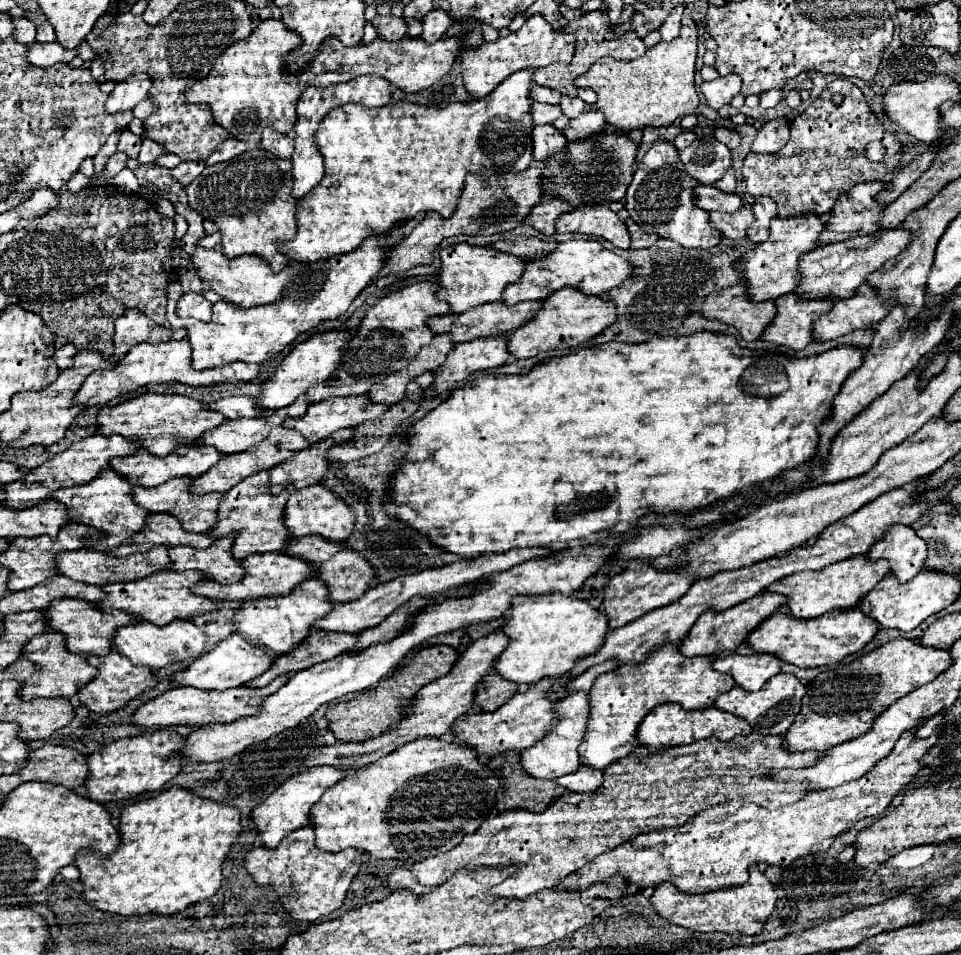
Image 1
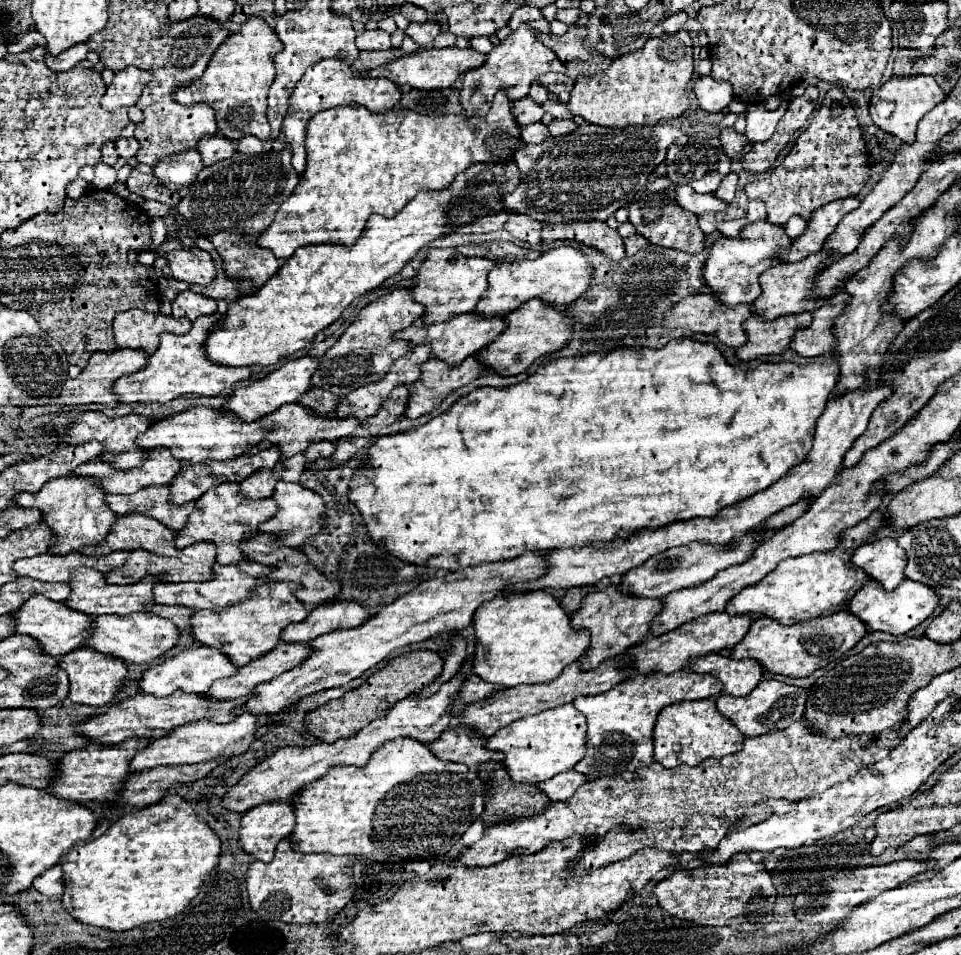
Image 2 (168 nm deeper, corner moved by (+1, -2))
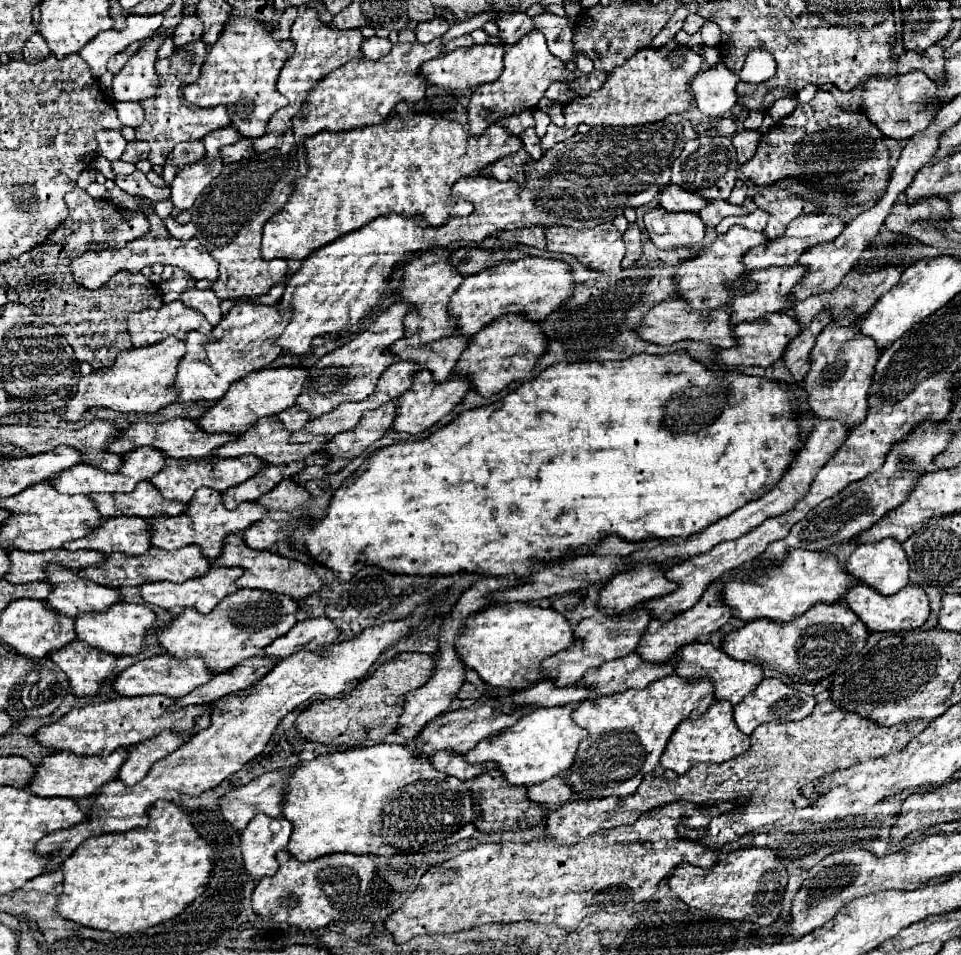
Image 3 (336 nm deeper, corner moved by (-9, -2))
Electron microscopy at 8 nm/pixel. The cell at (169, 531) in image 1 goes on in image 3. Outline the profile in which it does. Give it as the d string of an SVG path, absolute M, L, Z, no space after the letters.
M114 516L108 518L98 532L90 532L82 540L66 544L66 550L98 550L98 552L124 552L132 556L146 554L152 548L152 530L146 520L138 516Z

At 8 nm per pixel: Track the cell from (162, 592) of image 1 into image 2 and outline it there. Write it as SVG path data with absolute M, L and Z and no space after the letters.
M76 566L72 568L72 580L68 580L68 586L72 588L68 600L64 600L64 604L68 604L68 608L84 612L88 616L102 616L102 614L118 614L118 616L130 616L134 612L150 612L150 608L154 606L154 596L152 596L152 588L154 588L156 580L152 576L148 576L148 580L142 580L138 584L128 584L128 586L112 586L104 582L102 572L92 570L88 566Z

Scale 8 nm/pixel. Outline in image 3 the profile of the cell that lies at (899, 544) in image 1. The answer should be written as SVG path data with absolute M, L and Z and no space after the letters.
M894 538L860 544L848 558L846 570L884 596L900 592L910 582L906 550Z

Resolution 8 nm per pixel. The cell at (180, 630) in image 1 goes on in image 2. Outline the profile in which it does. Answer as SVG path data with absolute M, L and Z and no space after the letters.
M146 612L140 616L98 616L92 620L92 636L88 638L88 648L124 660L126 664L150 664L154 658L174 648L178 638L178 628L170 620L156 614Z

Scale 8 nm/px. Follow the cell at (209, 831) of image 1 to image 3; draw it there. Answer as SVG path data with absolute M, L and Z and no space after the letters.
M158 800L154 808L150 808L148 816L150 822L146 828L132 828L120 834L102 834L98 838L90 838L82 842L74 850L74 854L64 858L64 892L58 896L56 904L56 910L58 914L62 914L62 918L114 934L128 934L146 930L178 916L198 896L204 894L212 872L212 858L208 854L214 852L210 844L190 824L190 814L174 802Z

